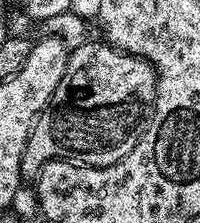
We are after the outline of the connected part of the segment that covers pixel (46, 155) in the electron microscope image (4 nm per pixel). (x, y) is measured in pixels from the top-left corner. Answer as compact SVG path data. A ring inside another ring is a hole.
M89 39L69 51L66 74L62 74L62 82L58 82L58 90L54 90L51 104L36 120L32 133L28 135L28 145L20 156L20 175L25 181L35 181L42 166L51 160L73 160L76 163L73 165L93 168L113 164L126 158L126 154L130 154L130 150L145 139L149 119L156 107L156 70L149 60L129 56L111 44L97 40Z

